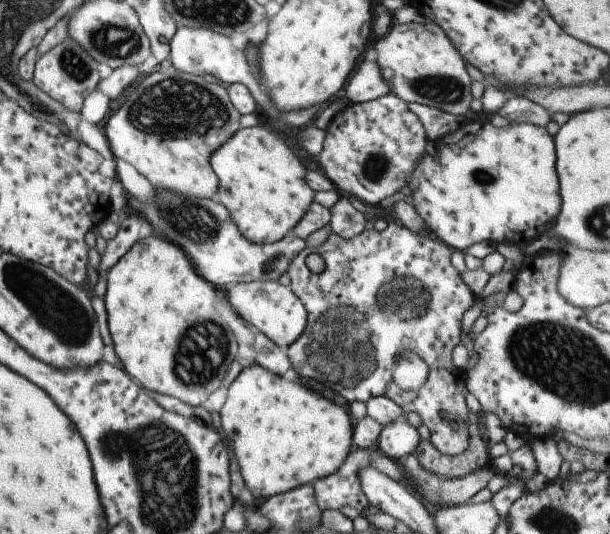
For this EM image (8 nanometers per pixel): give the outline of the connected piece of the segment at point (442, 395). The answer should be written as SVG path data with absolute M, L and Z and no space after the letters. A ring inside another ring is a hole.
M396 222L387 223L386 228L382 231L376 231L376 229L363 229L360 233L353 235L349 238L343 238L335 233L330 232L326 240L316 247L305 247L297 253L288 269L286 271L289 279L290 291L303 303L306 312L306 325L300 334L298 339L295 339L284 351L287 358L290 360L292 369L297 373L298 377L302 379L310 379L310 383L318 383L318 387L329 387L330 391L334 391L334 395L342 395L342 399L346 399L348 403L354 403L354 400L365 401L370 399L372 396L385 395L394 403L397 403L401 410L405 413L412 411L421 418L421 423L426 425L427 429L430 430L430 443L434 446L434 449L438 453L453 456L462 453L463 449L469 443L469 431L466 425L461 425L460 432L456 431L453 425L448 424L449 419L446 417L448 413L450 415L457 415L464 419L467 419L467 413L469 412L464 404L464 397L469 393L466 385L466 374L460 369L456 368L456 365L450 360L450 353L452 349L458 345L460 341L460 319L462 313L472 307L474 303L475 295L473 291L462 281L460 273L450 264L450 255L453 250L450 249L445 243L436 240L434 237L422 234L418 235L410 229L406 228L402 224ZM309 253L317 253L322 257L324 261L324 267L320 273L311 273L306 266L306 256ZM403 357L418 357L420 361L424 361L424 365L428 368L428 375L426 380L418 389L402 390L402 387L398 387L398 383L394 383L394 379L391 378L390 374L394 371L394 363L398 363L398 359Z

